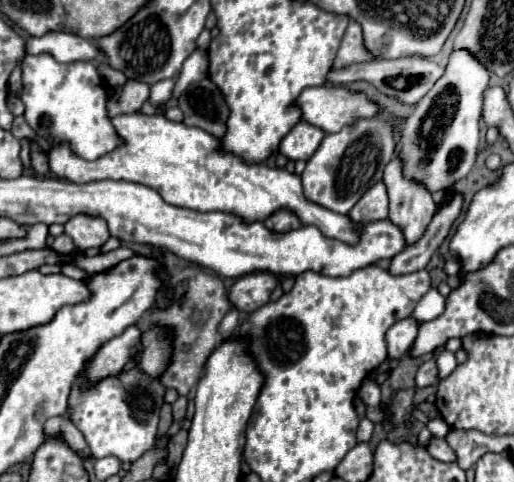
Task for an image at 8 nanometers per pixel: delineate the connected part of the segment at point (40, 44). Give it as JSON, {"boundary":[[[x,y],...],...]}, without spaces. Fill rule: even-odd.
{"boundary":[[[47,32],[41,38],[27,40],[27,54],[51,54],[57,62],[77,62],[93,60],[103,62],[107,56],[99,50],[97,44],[69,32]]]}

